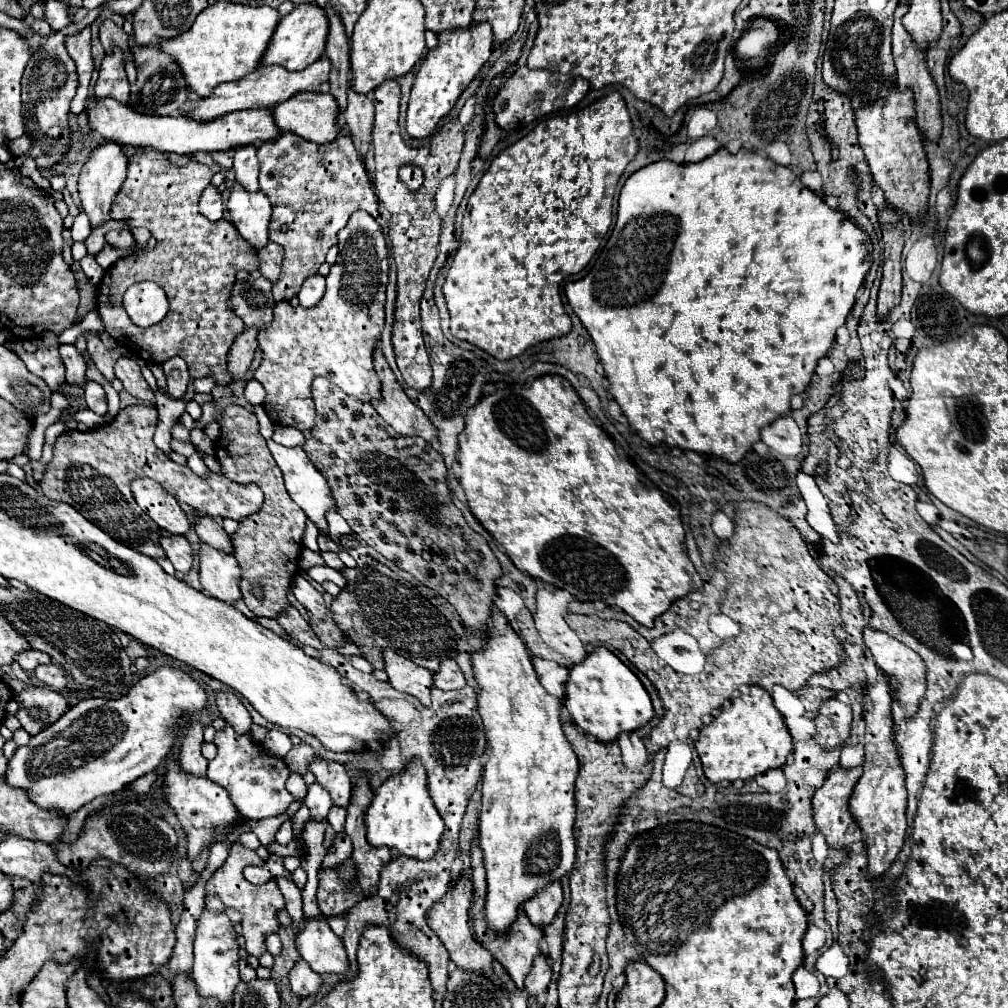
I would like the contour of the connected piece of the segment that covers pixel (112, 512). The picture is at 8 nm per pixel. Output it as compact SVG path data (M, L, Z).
M136 404L118 412L116 420L92 428L86 432L66 430L54 444L54 458L46 466L40 488L46 498L62 500L74 506L84 518L102 528L114 540L158 560L164 558L164 550L160 546L162 532L150 520L146 522L140 506L136 504L130 482L136 476L154 476L162 480L162 486L176 494L176 500L186 504L198 504L198 512L206 516L222 516L232 520L248 518L258 512L264 502L264 494L254 484L238 484L228 480L222 474L208 472L206 478L194 474L188 466L180 466L172 462L162 450L152 442L154 430L158 422L158 412L154 406Z

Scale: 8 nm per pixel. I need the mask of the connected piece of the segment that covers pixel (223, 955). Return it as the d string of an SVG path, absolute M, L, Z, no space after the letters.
M204 908L200 918L198 918L196 936L194 936L192 978L194 978L202 998L218 998L218 1000L230 1004L234 988L240 982L240 976L238 976L238 942L236 942L234 924L224 912L210 912Z

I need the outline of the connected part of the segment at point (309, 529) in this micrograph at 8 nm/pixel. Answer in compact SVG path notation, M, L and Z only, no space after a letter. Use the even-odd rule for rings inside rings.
M307 518L306 529L302 541L303 546L309 548L312 551L319 552L320 550L317 542L318 535L319 535L318 529L314 525L314 523Z

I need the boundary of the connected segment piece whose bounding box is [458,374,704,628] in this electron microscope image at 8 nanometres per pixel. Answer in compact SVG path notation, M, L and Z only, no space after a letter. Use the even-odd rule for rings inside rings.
M546 374L532 384L512 384L512 386L500 386L494 394L482 398L476 406L472 406L464 418L464 430L458 436L458 462L460 462L460 484L466 492L468 506L472 514L480 520L480 524L504 546L504 552L510 556L514 566L522 570L524 574L532 578L540 578L556 588L568 590L578 600L590 600L590 602L604 602L608 606L618 606L626 614L630 614L636 622L644 626L654 626L654 618L664 614L672 602L684 598L686 594L702 588L702 580L696 574L684 544L684 526L680 520L680 508L676 500L668 500L660 490L652 488L644 474L636 470L636 466L624 458L618 456L616 446L608 438L604 430L600 430L594 420L590 418L584 402L578 398L570 382L562 376Z

